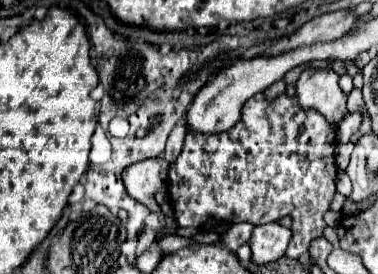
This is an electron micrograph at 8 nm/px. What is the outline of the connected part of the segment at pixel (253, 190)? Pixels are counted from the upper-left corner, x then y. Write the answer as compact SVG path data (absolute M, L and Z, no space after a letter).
M256 94L244 104L242 118L232 130L212 136L202 136L194 132L186 134L184 148L168 170L168 192L176 224L180 228L186 226L202 228L206 218L224 220L230 224L236 222L266 224L276 222L278 218L290 214L294 218L294 224L286 256L306 258L310 242L322 236L326 228L324 214L328 212L330 202L336 194L334 148L336 148L336 130L318 112L300 108L296 98L290 98L286 94L278 96L272 104L264 100L264 94Z

